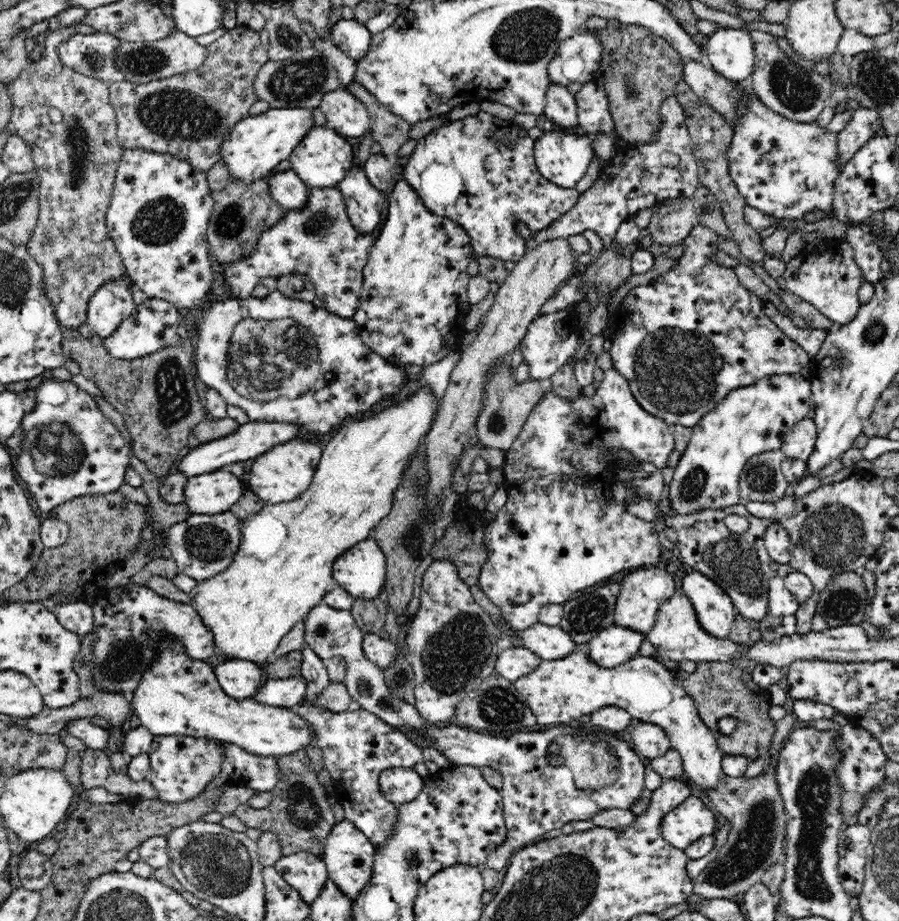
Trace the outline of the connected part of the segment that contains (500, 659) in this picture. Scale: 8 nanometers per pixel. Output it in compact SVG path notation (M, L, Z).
M525 647L504 650L495 660L495 672L513 683L530 674L542 660Z

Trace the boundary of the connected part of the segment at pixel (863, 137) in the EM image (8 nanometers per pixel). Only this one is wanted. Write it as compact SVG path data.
M863 107L854 111L844 130L838 132L838 165L846 165L862 145L879 133L882 133L882 119L876 111Z

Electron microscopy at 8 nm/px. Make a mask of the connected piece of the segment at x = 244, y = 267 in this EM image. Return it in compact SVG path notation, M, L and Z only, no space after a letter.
M310 187L306 206L302 206L300 210L288 210L280 222L261 235L259 242L244 258L226 263L224 285L230 289L228 298L245 299L252 296L252 290L265 276L277 279L292 273L306 274L312 279L316 296L323 301L323 307L326 310L352 319L363 296L363 270L371 251L372 241L370 235L361 235L350 222L340 189Z

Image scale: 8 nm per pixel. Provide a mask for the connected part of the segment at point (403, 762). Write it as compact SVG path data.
M306 645L301 648L301 674L306 679L306 694L300 704L290 710L302 717L315 736L315 744L322 749L324 766L330 771L333 796L344 809L345 818L356 825L380 848L391 835L397 821L397 805L385 799L379 787L379 774L387 768L413 768L423 760L422 749L414 745L406 734L384 723L370 711L352 708L347 714L337 714L314 705L313 700L330 684L324 660Z

